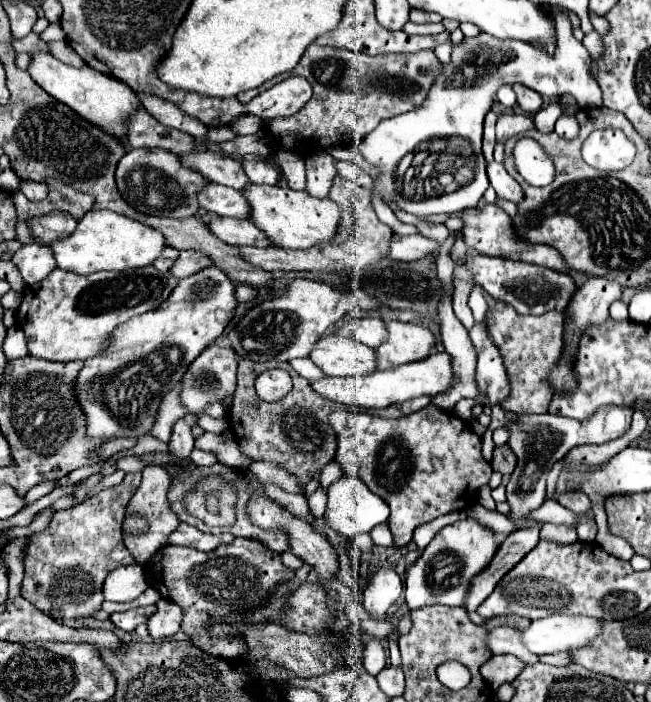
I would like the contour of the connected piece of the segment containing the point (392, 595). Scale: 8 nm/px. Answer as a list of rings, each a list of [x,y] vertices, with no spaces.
[[[380,568],[364,590],[364,608],[372,618],[382,618],[402,594],[402,578],[392,568]]]

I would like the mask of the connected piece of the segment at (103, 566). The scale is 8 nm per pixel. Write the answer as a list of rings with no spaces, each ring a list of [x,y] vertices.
[[[126,474],[122,484],[106,488],[86,502],[54,514],[48,530],[34,534],[26,546],[22,594],[54,620],[86,618],[100,610],[102,584],[110,570],[132,564],[134,558],[122,542],[120,522],[142,474]]]

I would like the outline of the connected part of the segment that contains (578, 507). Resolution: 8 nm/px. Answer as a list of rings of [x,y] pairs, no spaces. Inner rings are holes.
[[[570,490],[570,492],[562,494],[562,496],[558,498],[558,502],[560,502],[564,508],[572,510],[574,514],[584,512],[586,508],[590,508],[590,506],[592,506],[592,504],[590,504],[590,500],[588,500],[588,496],[584,496],[584,494],[582,494],[582,492],[578,492],[578,490]]]

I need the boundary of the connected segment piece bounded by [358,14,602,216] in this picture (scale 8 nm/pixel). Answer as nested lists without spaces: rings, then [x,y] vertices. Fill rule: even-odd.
[[[566,14],[556,16],[558,20],[558,48],[552,56],[546,52],[536,49],[531,44],[520,40],[500,40],[492,38],[486,32],[480,32],[478,36],[464,38],[454,50],[452,58],[448,64],[442,64],[440,72],[434,78],[432,90],[428,92],[428,98],[420,104],[420,108],[404,112],[400,116],[388,118],[380,122],[358,146],[360,154],[374,164],[380,170],[380,184],[378,184],[378,194],[386,194],[392,202],[396,202],[404,212],[416,214],[416,216],[428,216],[428,214],[450,214],[450,212],[462,212],[464,208],[478,206],[482,194],[488,190],[488,176],[486,176],[486,160],[482,156],[482,124],[484,116],[490,112],[494,104],[494,94],[498,92],[500,86],[504,84],[524,84],[532,90],[536,90],[542,96],[562,96],[570,94],[578,102],[580,108],[596,108],[602,106],[602,92],[596,80],[590,74],[590,54],[584,48],[582,42],[578,42],[572,36],[572,24]],[[426,146],[426,168],[428,174],[420,176],[420,194],[406,198],[402,192],[396,190],[396,168],[398,162],[410,154],[410,152],[420,152],[420,148]]]

